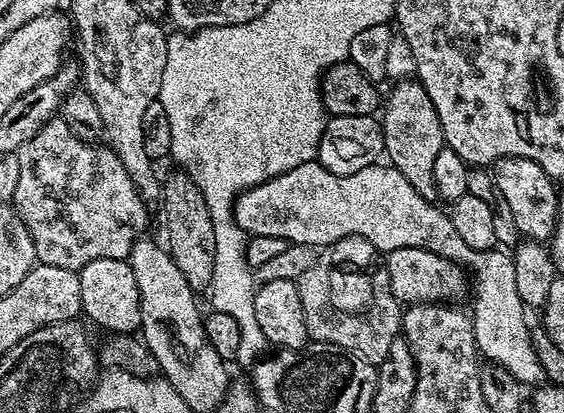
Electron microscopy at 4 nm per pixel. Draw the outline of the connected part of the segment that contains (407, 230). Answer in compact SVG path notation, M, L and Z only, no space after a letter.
M316 160L305 162L300 168L292 168L292 172L284 172L238 195L234 200L234 223L247 236L280 236L288 244L315 248L331 246L342 237L359 234L370 240L378 252L425 247L428 252L468 268L473 282L472 317L479 355L487 363L503 366L520 383L537 383L542 369L526 326L527 311L520 300L520 292L516 292L513 257L502 248L468 248L441 205L420 196L396 167L383 166L365 166L360 172L340 176L328 172L328 168Z

